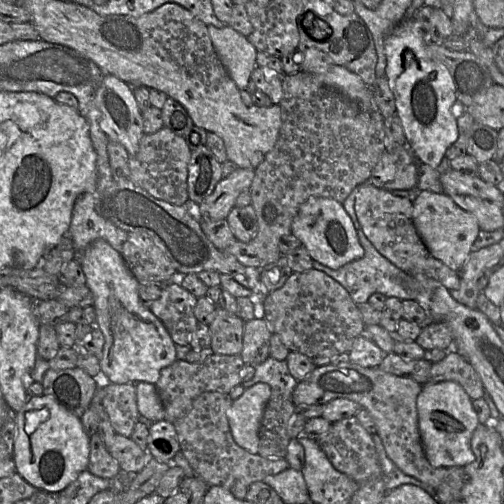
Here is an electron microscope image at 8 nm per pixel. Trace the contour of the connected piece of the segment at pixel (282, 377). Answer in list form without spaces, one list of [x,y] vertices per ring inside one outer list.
[[[270,356],[254,368],[253,378],[241,383],[246,389],[257,383],[266,383],[271,387],[271,390],[279,389],[285,396],[292,396],[298,381],[289,372],[285,360],[276,360]]]

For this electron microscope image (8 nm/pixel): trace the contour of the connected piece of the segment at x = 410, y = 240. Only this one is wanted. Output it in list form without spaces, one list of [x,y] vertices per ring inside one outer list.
[[[366,181],[356,195],[354,210],[364,235],[377,251],[397,268],[408,275],[423,273],[441,282],[448,290],[459,288],[460,272],[452,270],[433,257],[417,232],[412,219],[411,200]]]

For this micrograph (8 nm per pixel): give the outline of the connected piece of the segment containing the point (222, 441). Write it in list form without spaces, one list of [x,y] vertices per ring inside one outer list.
[[[204,392],[193,401],[191,410],[173,423],[180,451],[194,470],[195,476],[209,487],[219,486],[228,490],[236,482],[249,487],[252,483],[263,481],[266,476],[278,474],[289,467],[286,458],[265,458],[258,453],[251,454],[234,441],[227,418],[227,410],[232,402],[227,393]]]

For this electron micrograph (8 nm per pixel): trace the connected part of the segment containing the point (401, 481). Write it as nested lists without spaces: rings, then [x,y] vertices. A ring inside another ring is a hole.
[[[377,433],[372,434],[372,438],[379,458],[380,466],[382,469],[382,478],[384,480],[385,488],[387,491],[391,491],[401,485],[409,484],[421,488],[430,496],[435,498],[436,490],[434,488],[412,476],[405,474],[387,456],[383,443]]]

